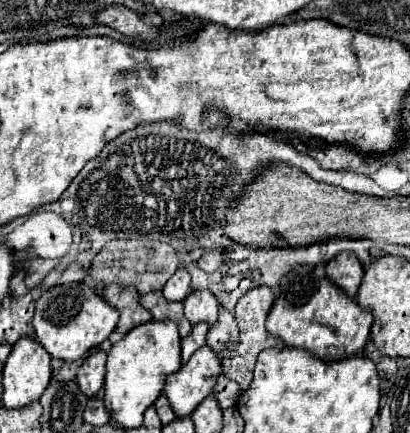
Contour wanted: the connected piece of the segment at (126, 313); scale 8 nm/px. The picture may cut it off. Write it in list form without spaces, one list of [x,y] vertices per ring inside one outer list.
[[[106,286],[104,288],[104,300],[120,312],[120,320],[116,330],[120,334],[128,334],[138,324],[146,324],[152,320],[152,314],[140,306],[138,292],[134,288],[122,288],[122,286]]]

